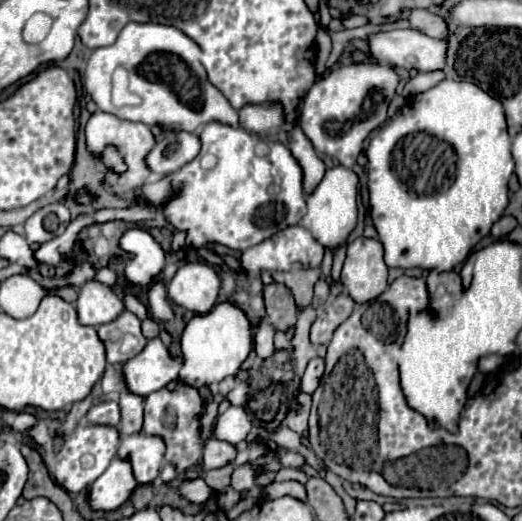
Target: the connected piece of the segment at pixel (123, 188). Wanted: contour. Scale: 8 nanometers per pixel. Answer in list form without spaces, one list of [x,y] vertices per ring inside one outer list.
[[[97,111],[91,115],[87,127],[85,127],[85,135],[87,135],[87,147],[93,155],[99,155],[103,151],[103,145],[117,145],[121,155],[125,157],[125,163],[127,163],[127,171],[121,173],[119,179],[111,179],[111,173],[107,173],[107,183],[105,187],[115,193],[115,195],[123,195],[123,193],[129,193],[133,191],[135,187],[139,187],[147,175],[149,175],[149,169],[145,165],[145,155],[153,149],[155,145],[155,137],[151,133],[151,129],[145,125],[145,123],[135,123],[135,121],[123,121],[111,113],[105,113],[105,111]]]

